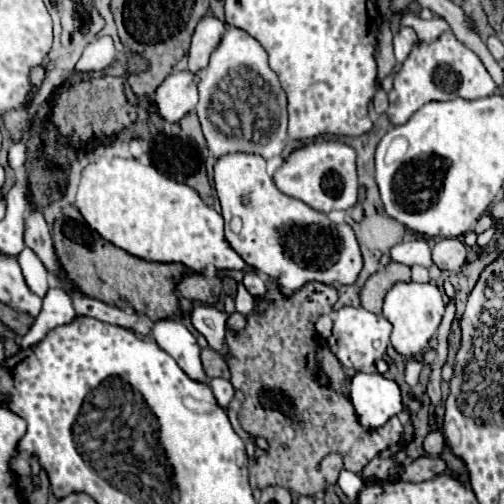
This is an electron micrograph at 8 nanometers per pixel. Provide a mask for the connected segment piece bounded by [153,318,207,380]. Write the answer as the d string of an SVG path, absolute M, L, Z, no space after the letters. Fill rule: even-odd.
M161 318L153 322L153 338L169 356L177 360L187 376L193 380L207 380L199 360L199 344L177 318Z

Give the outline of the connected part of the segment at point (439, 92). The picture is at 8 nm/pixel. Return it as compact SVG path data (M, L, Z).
M447 30L433 42L417 42L413 46L409 58L403 62L401 72L395 76L393 90L389 92L387 116L397 126L405 124L411 114L415 114L427 102L445 102L453 98L479 100L491 96L495 90L497 86L479 56L461 44L451 30Z

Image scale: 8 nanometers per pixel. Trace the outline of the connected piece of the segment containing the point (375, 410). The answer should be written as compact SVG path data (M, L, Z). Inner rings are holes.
M357 372L351 378L349 400L353 402L359 424L369 432L385 426L389 422L389 418L397 416L403 410L403 398L401 398L399 384L395 380L391 380L391 378L385 378L379 372Z

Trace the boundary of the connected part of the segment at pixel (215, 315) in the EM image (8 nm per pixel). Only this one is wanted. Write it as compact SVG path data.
M197 304L191 310L191 324L195 326L195 330L203 334L209 346L215 348L223 356L227 356L227 348L223 348L227 320L229 320L227 312L221 312L209 304Z

